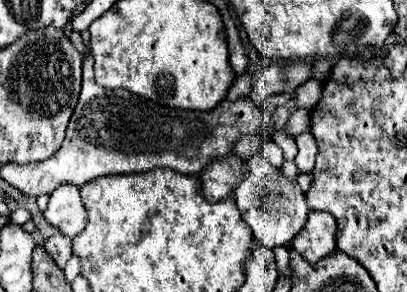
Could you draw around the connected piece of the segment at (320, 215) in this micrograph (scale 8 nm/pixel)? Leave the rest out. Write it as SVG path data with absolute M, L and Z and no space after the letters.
M311 210L307 216L305 226L301 228L299 236L291 240L291 248L295 248L297 254L301 254L311 264L319 262L323 256L329 256L335 252L335 218L327 212L315 212Z

